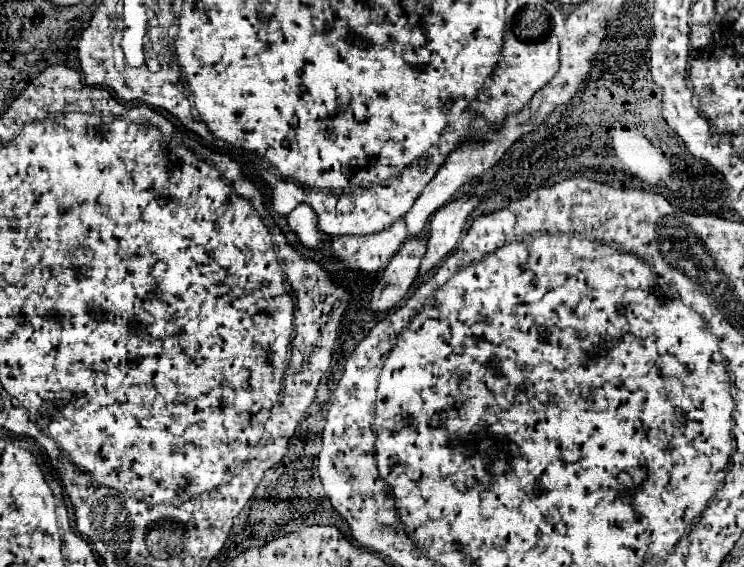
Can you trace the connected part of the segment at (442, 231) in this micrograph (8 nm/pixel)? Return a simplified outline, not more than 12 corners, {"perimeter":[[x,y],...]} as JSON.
{"perimeter":[[467,196],[449,202],[429,222],[419,276],[439,268],[479,204]]}

